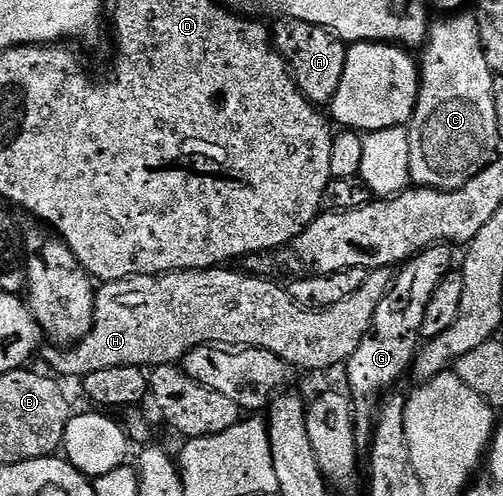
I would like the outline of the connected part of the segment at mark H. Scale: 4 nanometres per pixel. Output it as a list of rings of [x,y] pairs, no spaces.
[[[213,268],[210,270],[173,270],[170,274],[135,274],[133,278],[123,278],[117,282],[105,282],[96,290],[96,311],[92,316],[92,327],[88,334],[78,343],[67,348],[48,348],[44,358],[48,361],[47,369],[55,372],[57,375],[65,374],[68,378],[76,378],[82,380],[90,372],[99,372],[102,368],[122,368],[123,366],[139,366],[141,368],[155,368],[157,366],[166,366],[176,364],[183,359],[185,354],[194,349],[196,346],[223,346],[225,348],[251,348],[253,350],[269,350],[271,354],[277,354],[283,362],[287,362],[289,367],[300,370],[328,370],[331,366],[343,367],[347,363],[350,356],[354,356],[354,352],[358,352],[358,344],[362,344],[362,340],[366,336],[366,332],[370,328],[370,324],[374,320],[374,312],[376,306],[382,300],[382,296],[386,296],[386,292],[392,286],[394,277],[391,269],[370,270],[365,273],[362,280],[362,288],[358,288],[358,292],[350,292],[350,296],[346,296],[346,300],[338,300],[338,304],[334,304],[330,308],[322,308],[321,310],[307,310],[302,308],[288,295],[287,289],[283,285],[279,286],[273,279],[268,276],[257,276],[247,272],[241,272],[236,268]]]

